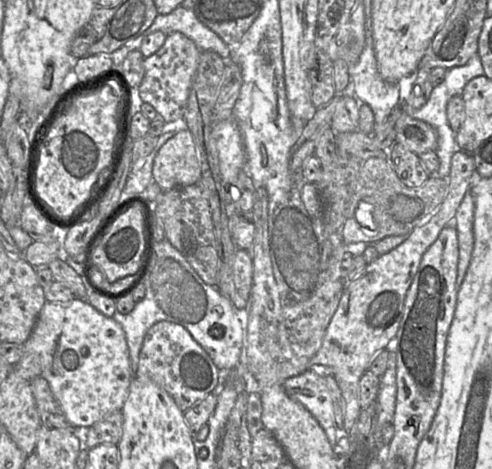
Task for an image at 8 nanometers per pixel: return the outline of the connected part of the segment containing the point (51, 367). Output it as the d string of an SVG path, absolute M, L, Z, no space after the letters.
M87 300L45 302L31 335L23 344L24 352L35 352L41 361L41 376L48 382L68 423L77 430L87 430L108 414L121 410L134 378L129 350L121 326L96 310Z

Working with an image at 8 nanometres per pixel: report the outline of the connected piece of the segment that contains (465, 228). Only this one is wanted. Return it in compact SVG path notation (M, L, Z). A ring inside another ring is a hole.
M469 190L459 208L457 209L453 223L456 225L459 242L459 262L457 288L460 288L469 267L474 248L474 215L475 199Z

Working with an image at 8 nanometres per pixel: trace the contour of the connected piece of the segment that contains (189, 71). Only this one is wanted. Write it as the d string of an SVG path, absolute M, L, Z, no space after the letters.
M172 32L167 35L159 50L143 60L145 73L137 87L140 98L144 103L152 105L166 123L184 117L199 54L199 48L191 39L180 32Z

